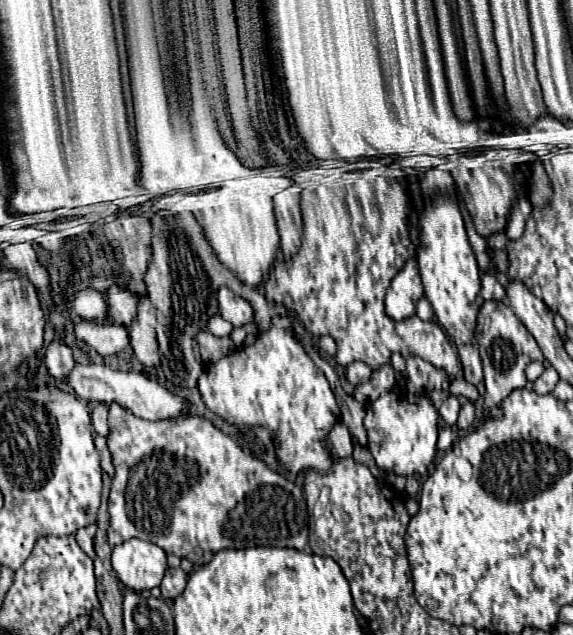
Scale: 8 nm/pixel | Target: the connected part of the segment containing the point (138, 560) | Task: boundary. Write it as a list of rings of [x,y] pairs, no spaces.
[[[131,538],[113,548],[111,564],[125,588],[143,592],[161,584],[167,570],[167,556],[155,544]]]

